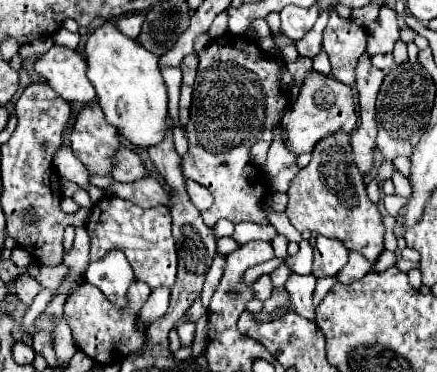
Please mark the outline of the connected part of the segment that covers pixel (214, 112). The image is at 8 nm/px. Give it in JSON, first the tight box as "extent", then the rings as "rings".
{"extent":[180,34,288,228],"rings":[[[236,34],[214,38],[198,56],[200,66],[194,82],[190,120],[186,122],[188,152],[180,156],[182,172],[188,180],[206,186],[214,196],[214,204],[202,212],[210,228],[214,228],[220,218],[234,224],[266,224],[268,218],[260,204],[268,186],[262,172],[250,162],[248,150],[252,140],[262,136],[264,128],[272,128],[286,110],[288,96],[278,82],[278,64],[262,56],[256,42]]]}

